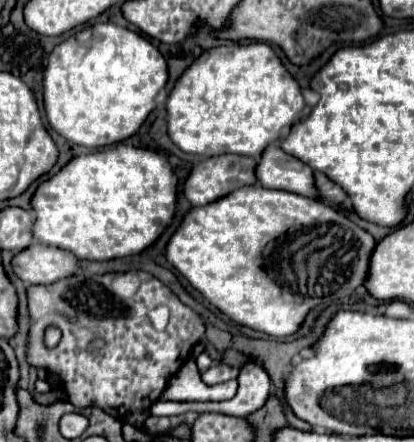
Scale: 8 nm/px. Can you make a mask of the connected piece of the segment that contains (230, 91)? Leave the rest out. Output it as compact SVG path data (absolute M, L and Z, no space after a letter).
M265 43L219 45L203 51L177 79L167 95L167 135L185 153L213 157L219 153L237 153L257 157L265 143L275 141L281 129L293 125L305 107L297 81L285 71L279 57Z

